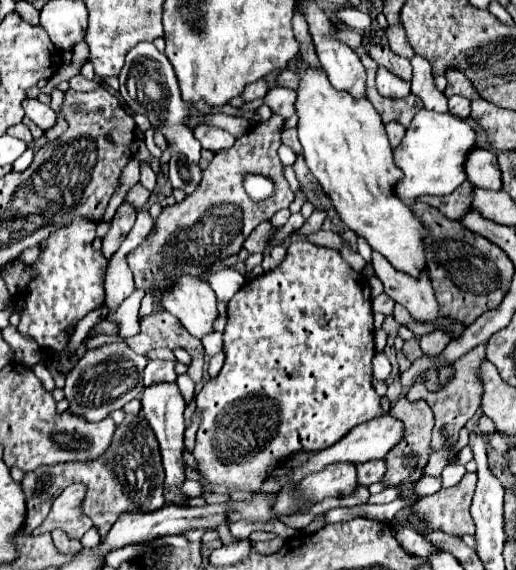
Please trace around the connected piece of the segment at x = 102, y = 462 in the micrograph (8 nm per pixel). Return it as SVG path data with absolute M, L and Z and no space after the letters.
M125 414L125 420L117 426L115 436L111 440L111 448L103 452L103 456L89 462L63 462L53 466L37 468L25 474L21 486L27 498L27 518L23 526L23 534L31 534L49 514L49 508L67 486L75 482L87 484L87 498L82 510L91 518L101 540L105 540L107 532L125 512L155 512L165 506L163 498L163 480L165 472L161 466L161 452L155 434L147 420L141 414Z

